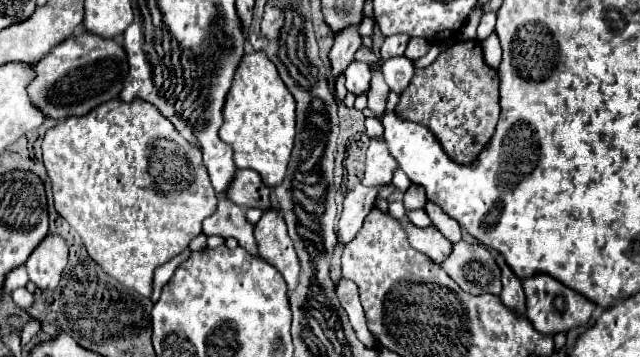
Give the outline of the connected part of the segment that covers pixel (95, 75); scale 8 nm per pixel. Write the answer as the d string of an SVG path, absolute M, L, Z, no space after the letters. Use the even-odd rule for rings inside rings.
M83 31L53 47L33 65L33 71L35 79L27 85L29 99L47 119L61 121L73 115L85 115L97 105L115 99L129 65L117 39L103 39Z

